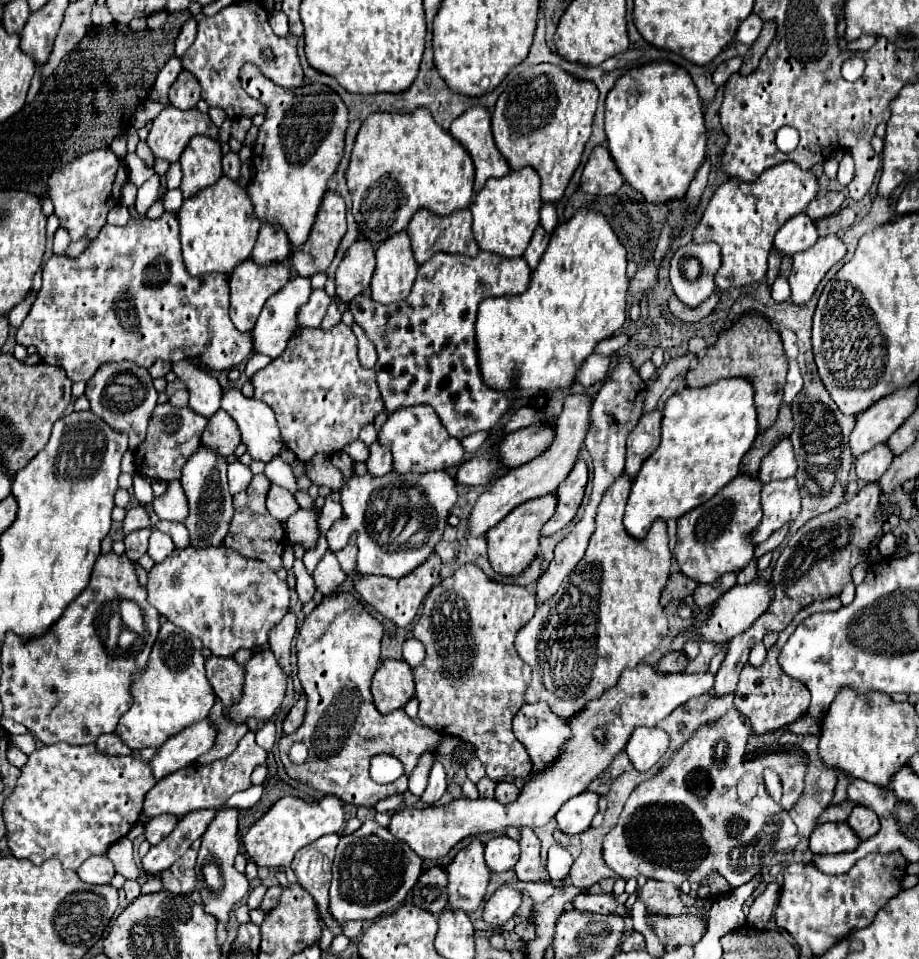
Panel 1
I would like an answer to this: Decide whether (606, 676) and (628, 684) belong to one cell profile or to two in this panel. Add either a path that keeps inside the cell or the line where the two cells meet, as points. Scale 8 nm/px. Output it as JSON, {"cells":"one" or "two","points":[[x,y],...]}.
{"cells":"two","points":[[567,719],[583,710],[590,700],[601,698],[604,692],[613,688],[618,683],[624,670],[635,668],[640,662],[648,660]]}

